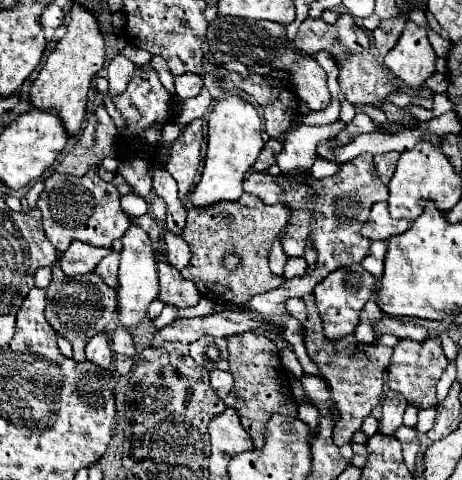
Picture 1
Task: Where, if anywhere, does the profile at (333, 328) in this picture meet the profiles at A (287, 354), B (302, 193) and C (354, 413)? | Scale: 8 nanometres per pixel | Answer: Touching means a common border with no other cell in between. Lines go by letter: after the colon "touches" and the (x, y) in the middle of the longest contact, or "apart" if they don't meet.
A: apart
B: touches (331, 272)
C: touches (320, 325)

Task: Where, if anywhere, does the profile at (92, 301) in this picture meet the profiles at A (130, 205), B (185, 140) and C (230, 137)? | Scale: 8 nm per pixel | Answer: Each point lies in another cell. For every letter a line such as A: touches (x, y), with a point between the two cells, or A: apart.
A: apart
B: apart
C: apart

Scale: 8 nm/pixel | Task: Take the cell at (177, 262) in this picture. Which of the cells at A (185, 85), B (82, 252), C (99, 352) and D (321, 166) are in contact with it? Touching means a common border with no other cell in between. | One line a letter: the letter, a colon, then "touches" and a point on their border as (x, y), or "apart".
A: apart
B: apart
C: apart
D: apart

